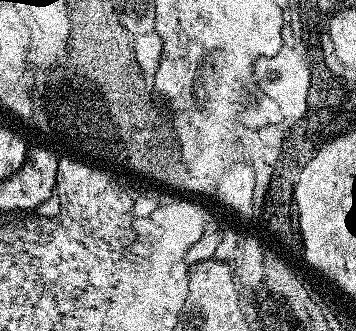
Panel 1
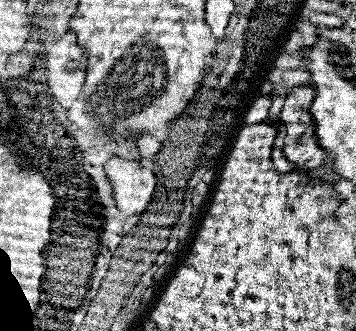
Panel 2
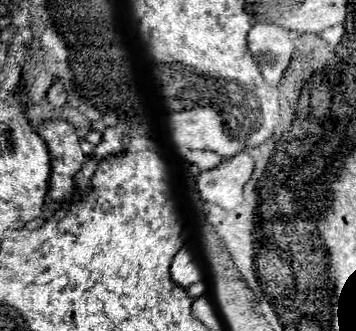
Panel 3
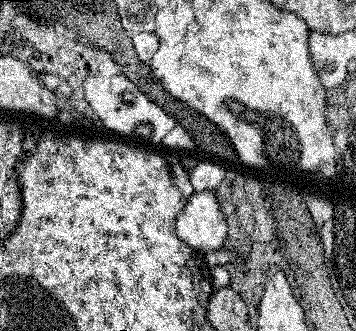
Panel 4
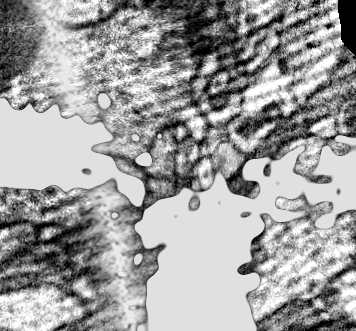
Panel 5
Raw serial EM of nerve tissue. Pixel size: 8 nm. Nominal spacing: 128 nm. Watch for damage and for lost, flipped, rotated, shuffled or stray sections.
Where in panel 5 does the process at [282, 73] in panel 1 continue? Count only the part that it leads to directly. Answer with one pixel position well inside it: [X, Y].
[346, 296]

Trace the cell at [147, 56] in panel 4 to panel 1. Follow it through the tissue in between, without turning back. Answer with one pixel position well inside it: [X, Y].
[149, 50]

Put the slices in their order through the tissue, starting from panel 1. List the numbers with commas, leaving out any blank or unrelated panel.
1, 2, 3, 4, 5

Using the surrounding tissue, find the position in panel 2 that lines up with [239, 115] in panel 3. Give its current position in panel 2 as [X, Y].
[108, 119]

